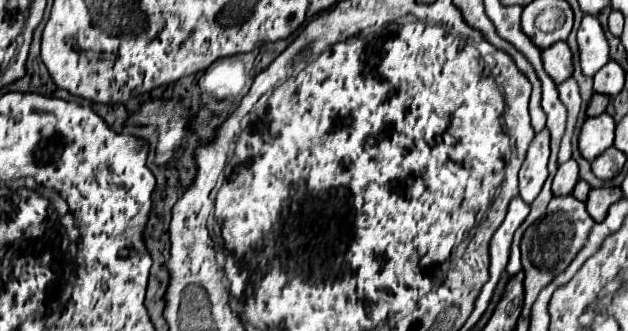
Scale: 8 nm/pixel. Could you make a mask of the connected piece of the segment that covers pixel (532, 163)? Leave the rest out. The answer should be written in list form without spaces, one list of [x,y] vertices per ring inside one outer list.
[[[542,129],[540,133],[536,133],[534,141],[530,143],[526,159],[518,173],[518,191],[528,205],[536,199],[548,177],[548,169],[546,169],[548,157],[550,157],[550,133]]]

